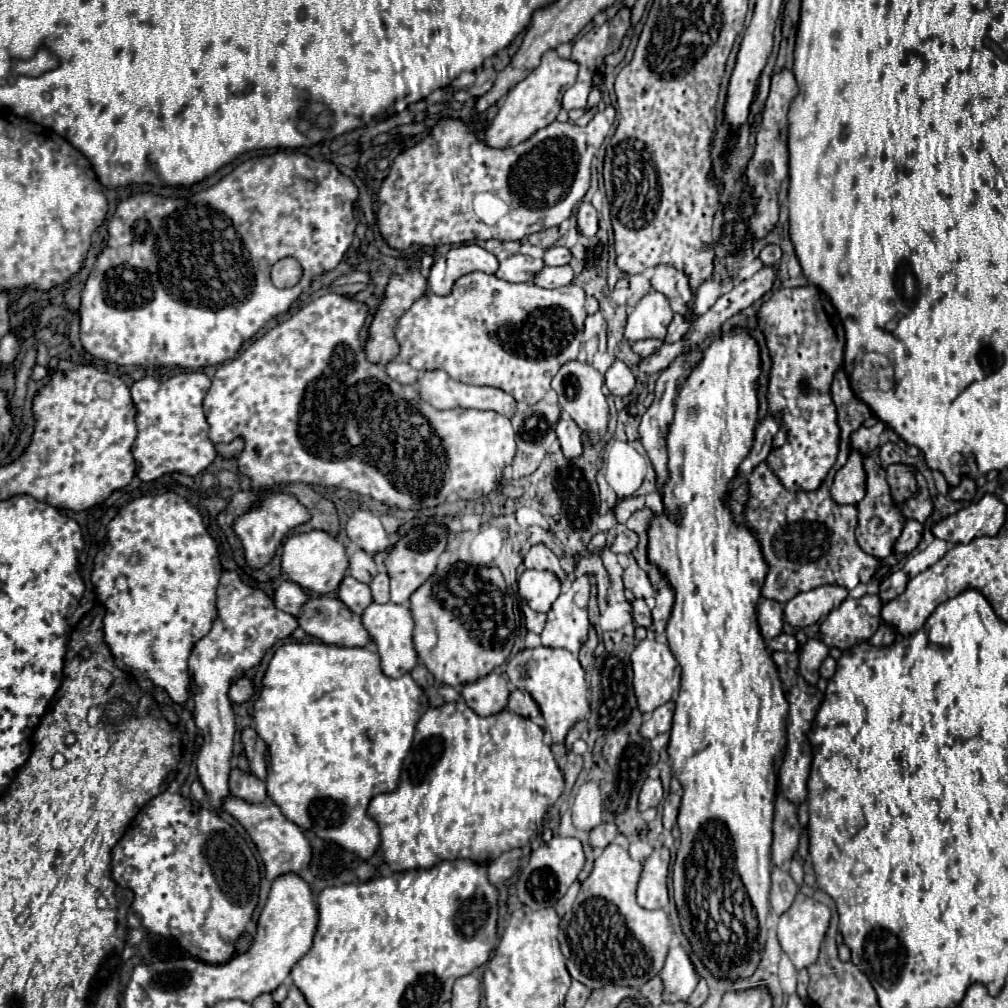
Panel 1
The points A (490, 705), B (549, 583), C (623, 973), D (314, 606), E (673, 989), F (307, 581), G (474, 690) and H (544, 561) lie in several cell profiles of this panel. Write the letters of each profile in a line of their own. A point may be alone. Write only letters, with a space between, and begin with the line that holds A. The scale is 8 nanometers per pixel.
A G
B
C
D
E
F
H

